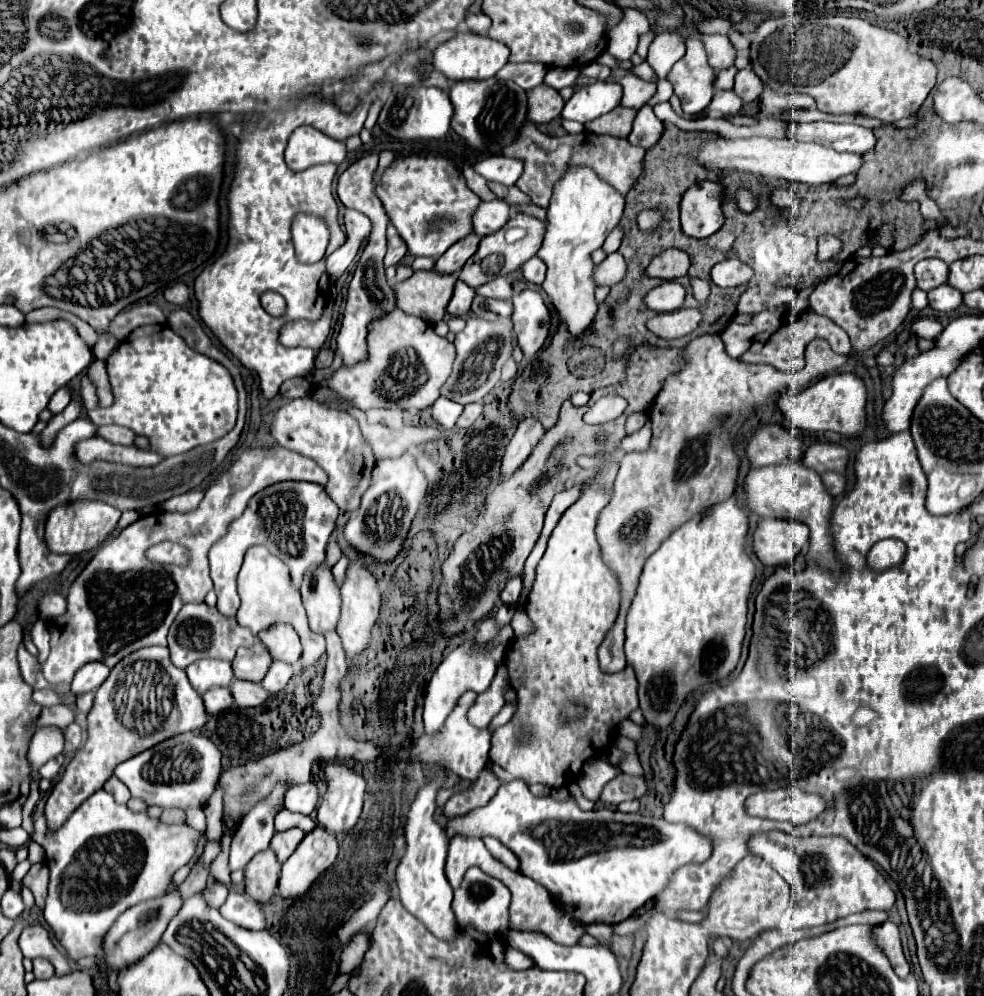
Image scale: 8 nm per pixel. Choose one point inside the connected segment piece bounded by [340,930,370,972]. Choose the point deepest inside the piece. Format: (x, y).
(352, 956)

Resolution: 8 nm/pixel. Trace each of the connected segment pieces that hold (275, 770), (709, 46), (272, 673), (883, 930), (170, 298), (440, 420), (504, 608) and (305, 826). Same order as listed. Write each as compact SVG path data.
M328 632L326 634L326 672L324 672L324 686L318 694L318 698L314 700L312 708L318 712L320 716L320 728L318 732L314 732L308 740L302 740L298 744L286 746L276 754L264 756L256 762L248 762L244 766L236 766L230 768L226 772L222 772L220 776L220 784L224 786L226 794L224 794L224 814L228 812L230 816L242 816L246 814L256 802L260 802L278 780L292 780L294 784L302 784L308 782L310 778L310 770L316 762L334 762L334 760L358 760L358 762L366 762L372 756L378 756L378 750L368 744L368 742L358 742L354 738L350 738L340 722L340 684L348 672L346 668L346 658L344 658L344 650L340 644L340 638L336 632Z
M692 34L692 38L700 40L706 48L708 54L708 64L714 68L714 72L720 72L724 68L730 68L734 58L736 58L736 50L730 44L728 36L722 34Z
M276 660L276 662L272 662L268 674L264 676L262 686L264 686L268 692L276 694L276 692L280 692L280 690L288 684L288 680L290 680L292 676L294 676L294 666L282 664L282 662Z
M886 920L884 924L872 926L872 936L874 936L874 942L878 944L878 948L882 948L884 954L888 956L888 960L892 962L892 968L896 970L896 974L900 978L906 978L910 974L910 966L908 966L908 960L904 958L898 926L894 922Z
M176 282L172 286L168 286L165 289L164 297L170 304L188 304L190 302L188 286L182 282Z
M440 396L434 406L432 406L432 418L436 420L436 424L442 428L442 430L452 430L456 426L456 420L460 418L464 406L458 404L458 402L452 402L444 396Z
M502 604L496 615L496 621L498 622L498 626L502 628L504 625L509 624L514 616L514 613L516 611L516 605L515 604Z
M280 810L278 816L276 816L276 830L282 832L282 830L288 830L288 828L302 828L304 832L310 832L314 828L314 822L312 818L308 816L302 816L302 814L294 814L290 810Z

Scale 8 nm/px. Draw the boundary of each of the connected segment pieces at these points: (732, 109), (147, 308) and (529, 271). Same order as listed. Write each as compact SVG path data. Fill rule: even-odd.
M724 90L716 92L714 98L712 98L712 102L710 102L710 106L708 106L710 112L720 114L724 118L736 116L740 108L742 108L742 100L732 90L728 90L728 92L724 92Z
M137 303L122 310L114 318L114 322L110 324L110 334L118 340L124 340L134 328L146 324L158 324L158 322L166 322L166 316L158 304Z
M534 256L530 258L524 266L522 266L522 274L526 278L526 282L532 282L532 284L542 284L544 278L546 278L546 264Z

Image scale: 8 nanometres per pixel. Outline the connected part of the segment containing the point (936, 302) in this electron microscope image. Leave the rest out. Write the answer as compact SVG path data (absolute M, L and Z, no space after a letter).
M942 284L940 288L934 288L928 292L928 302L934 310L938 312L950 312L962 306L962 292L958 292L956 288L950 288L950 284Z

